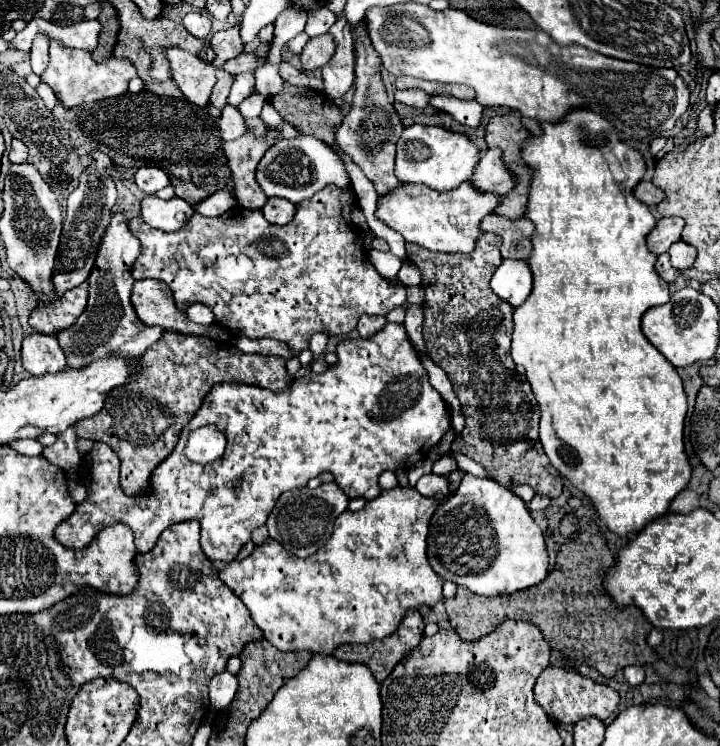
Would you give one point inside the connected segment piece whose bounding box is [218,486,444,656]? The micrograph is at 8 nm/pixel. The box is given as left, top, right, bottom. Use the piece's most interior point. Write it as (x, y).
(347, 593)

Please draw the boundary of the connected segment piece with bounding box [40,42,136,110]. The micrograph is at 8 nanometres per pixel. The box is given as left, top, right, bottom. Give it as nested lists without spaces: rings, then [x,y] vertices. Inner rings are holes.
[[[50,42],[50,62],[40,78],[54,90],[62,106],[66,110],[72,110],[86,102],[98,102],[124,94],[128,90],[128,80],[134,76],[136,76],[136,68],[128,60],[110,58],[106,62],[94,62],[90,58],[90,52],[86,50],[72,50],[60,46],[60,42]]]

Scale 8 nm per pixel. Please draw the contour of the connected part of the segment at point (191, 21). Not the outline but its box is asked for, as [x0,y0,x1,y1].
[182,12,210,40]

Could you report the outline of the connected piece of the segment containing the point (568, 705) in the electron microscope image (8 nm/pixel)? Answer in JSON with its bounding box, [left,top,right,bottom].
[534,666,620,724]

